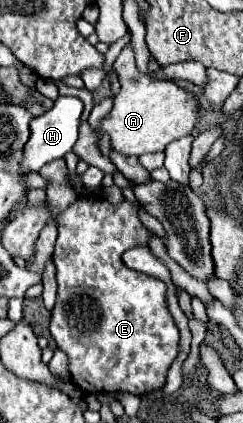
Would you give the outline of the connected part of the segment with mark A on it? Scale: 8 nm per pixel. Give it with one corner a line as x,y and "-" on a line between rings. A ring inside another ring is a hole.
128,45
114,61
112,67
121,82
114,109
102,119
100,129
110,135
112,147
124,155
144,155
164,151
170,141
190,135
200,119
200,103
192,91
186,91
174,81
152,79
136,69
132,45

